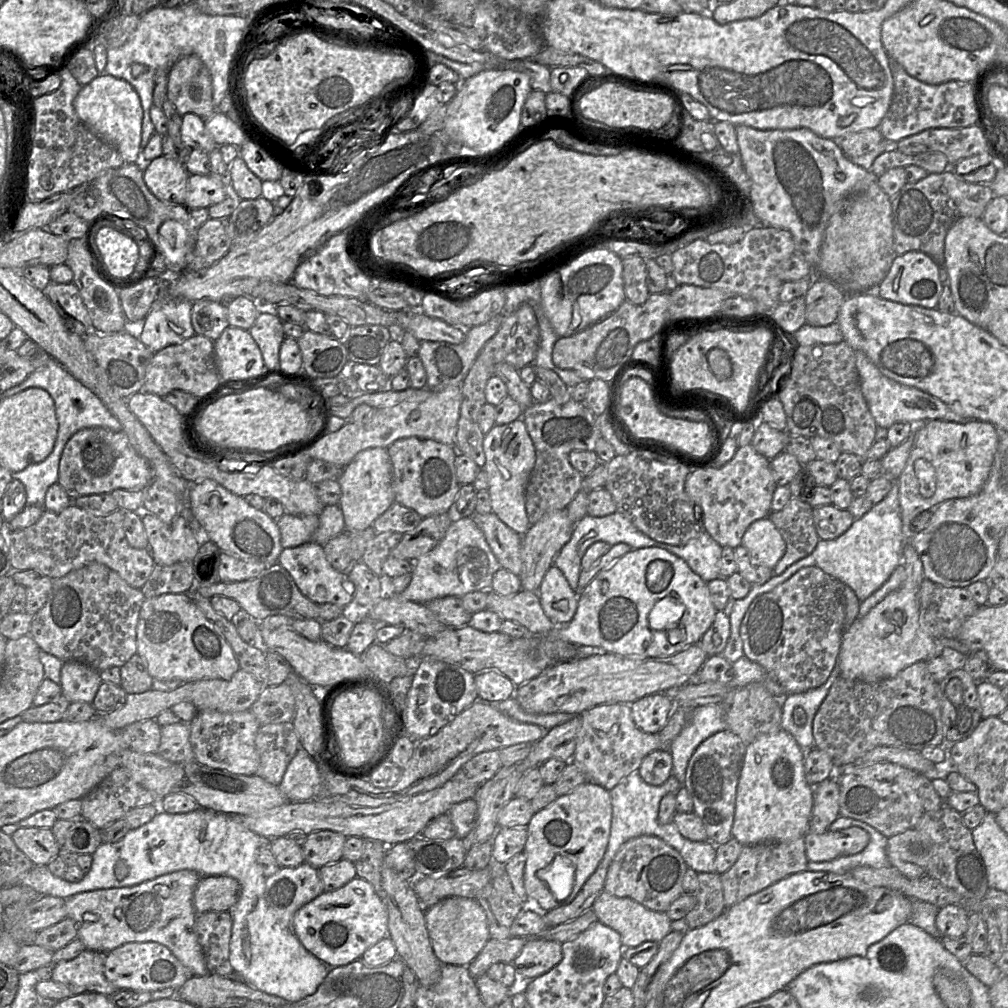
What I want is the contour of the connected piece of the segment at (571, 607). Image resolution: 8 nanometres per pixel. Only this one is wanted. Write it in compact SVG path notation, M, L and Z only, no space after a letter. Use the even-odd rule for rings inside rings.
M552 565L546 572L538 595L541 607L552 623L565 625L573 619L578 607L578 595L555 565ZM563 599L568 601L567 610L564 610L561 604Z

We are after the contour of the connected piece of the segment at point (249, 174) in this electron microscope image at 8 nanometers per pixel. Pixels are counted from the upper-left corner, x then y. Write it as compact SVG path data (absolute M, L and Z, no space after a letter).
M236 157L229 166L230 195L240 199L256 199L262 196L262 180L247 166L242 157Z

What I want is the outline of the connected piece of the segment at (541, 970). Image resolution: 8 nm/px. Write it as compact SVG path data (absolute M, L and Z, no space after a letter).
M541 938L527 941L513 961L520 983L536 979L558 965L563 959L562 944Z

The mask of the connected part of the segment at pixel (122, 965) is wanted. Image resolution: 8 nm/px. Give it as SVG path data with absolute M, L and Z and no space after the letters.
M153 941L125 943L108 952L104 963L104 975L118 990L149 992L169 987L179 989L192 977L166 946Z

